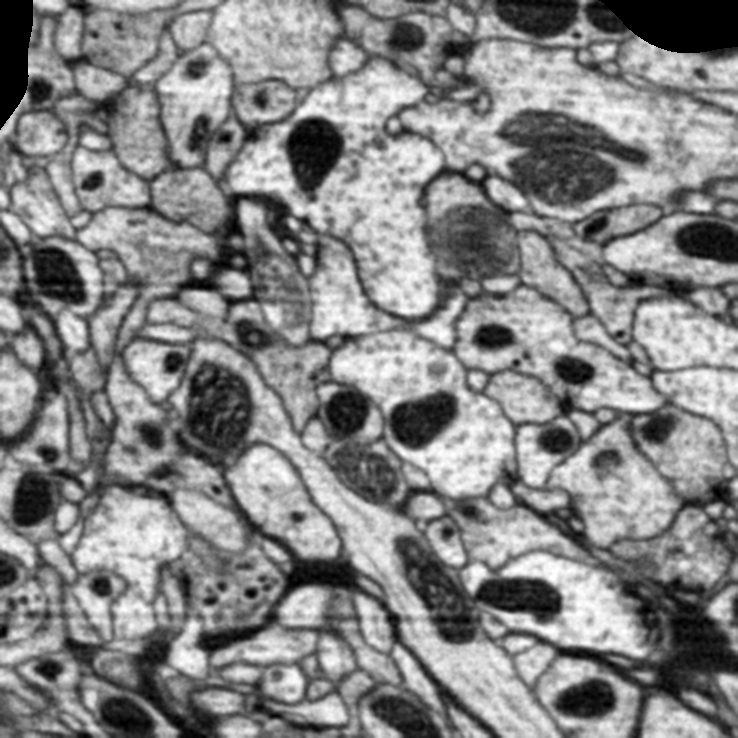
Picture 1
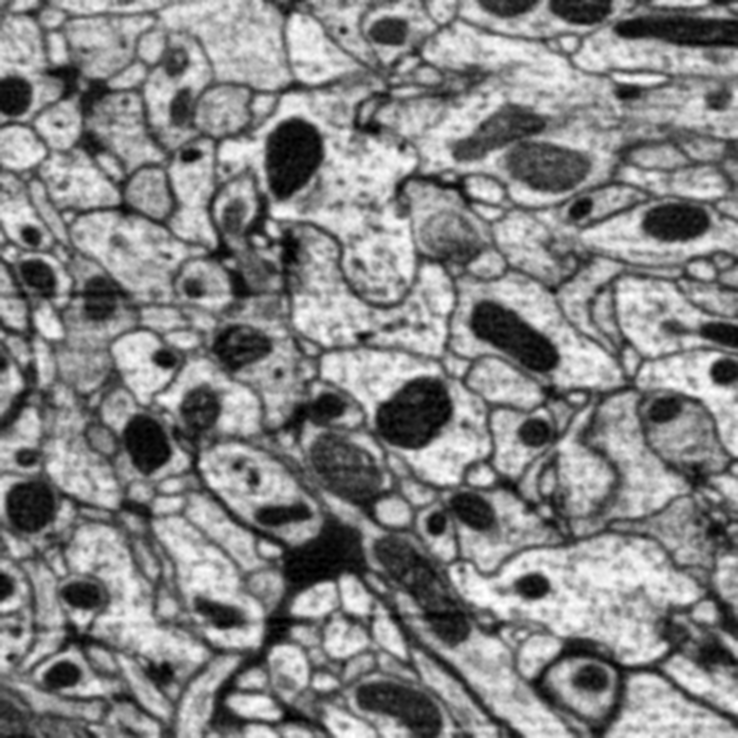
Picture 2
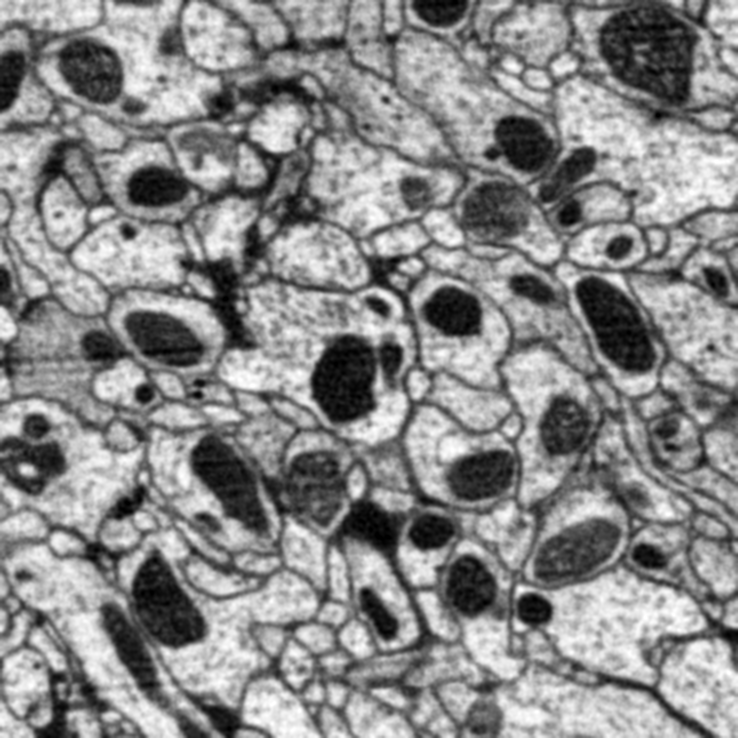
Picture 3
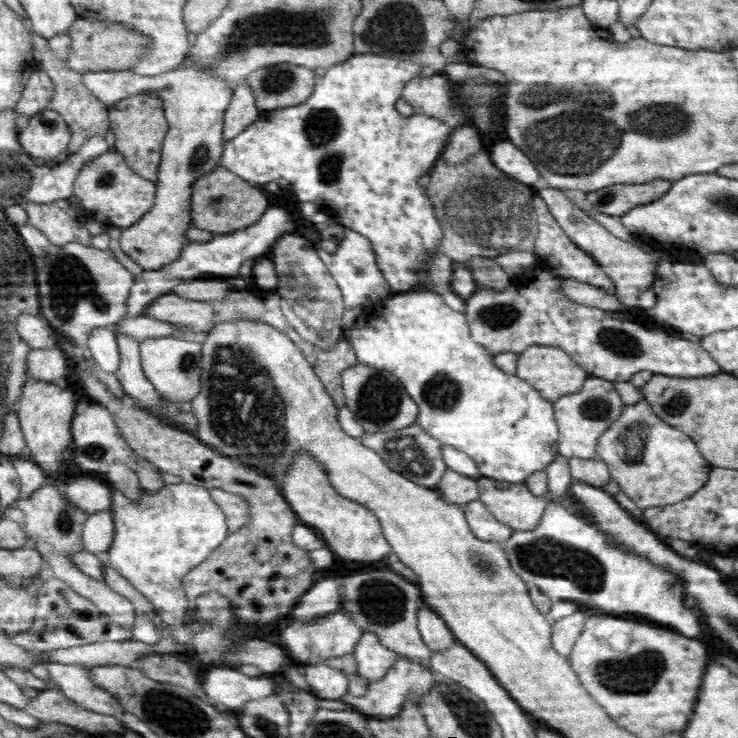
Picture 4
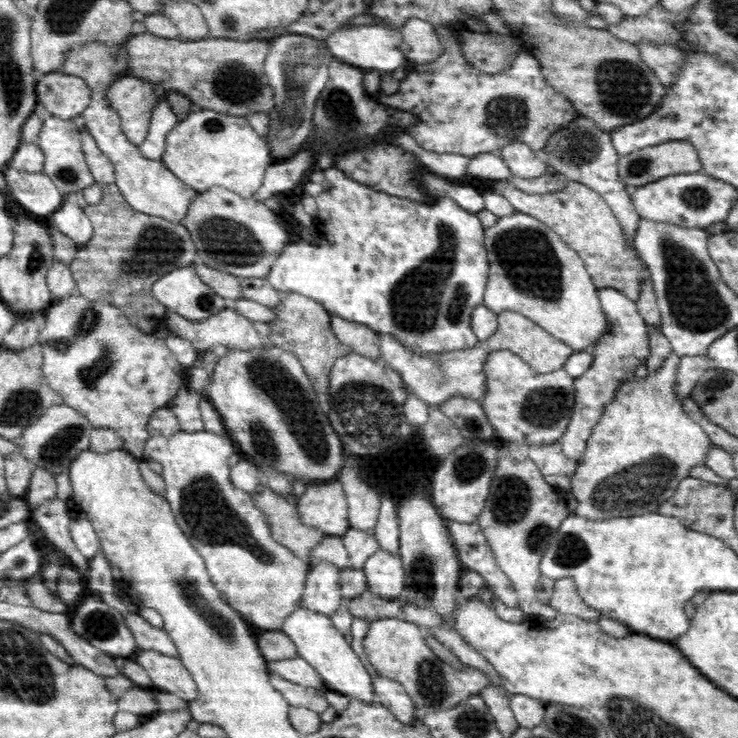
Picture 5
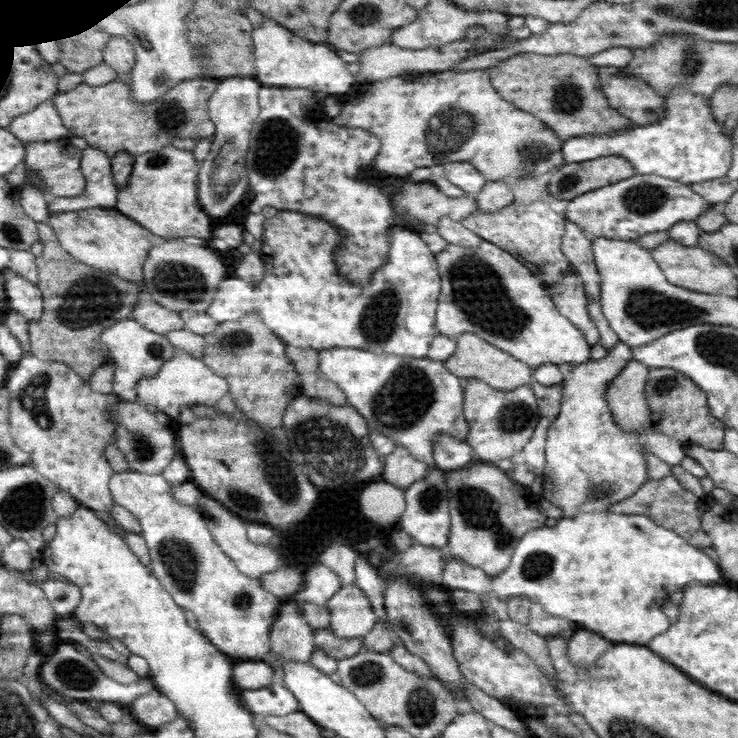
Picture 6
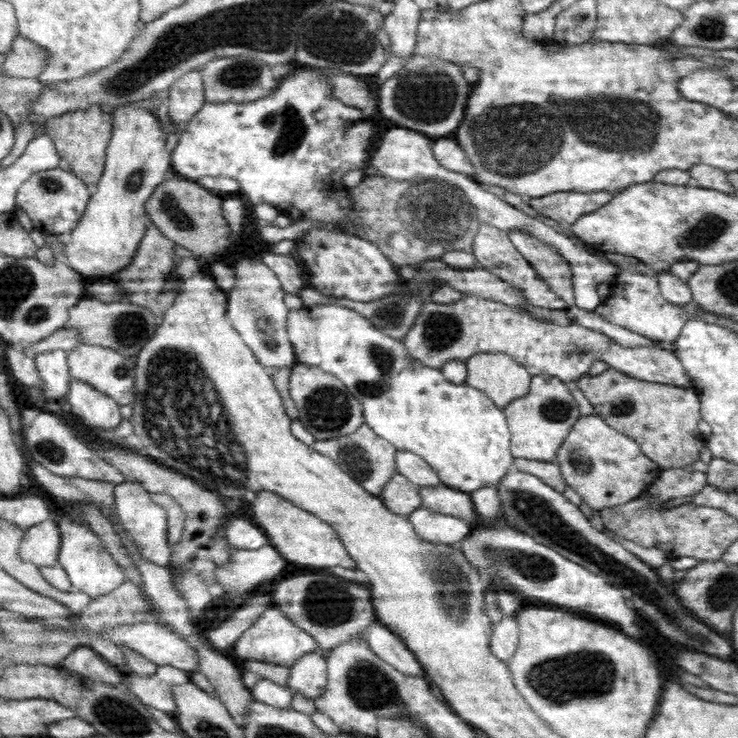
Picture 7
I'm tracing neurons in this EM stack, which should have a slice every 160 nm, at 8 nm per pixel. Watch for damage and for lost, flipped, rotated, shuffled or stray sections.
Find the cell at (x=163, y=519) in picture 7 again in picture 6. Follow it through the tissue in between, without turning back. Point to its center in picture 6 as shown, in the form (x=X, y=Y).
(x=120, y=597)

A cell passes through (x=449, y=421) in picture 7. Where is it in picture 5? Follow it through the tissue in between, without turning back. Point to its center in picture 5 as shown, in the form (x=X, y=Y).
(x=436, y=378)

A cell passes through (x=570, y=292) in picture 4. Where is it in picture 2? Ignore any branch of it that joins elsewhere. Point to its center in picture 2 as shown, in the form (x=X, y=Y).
(x=577, y=296)

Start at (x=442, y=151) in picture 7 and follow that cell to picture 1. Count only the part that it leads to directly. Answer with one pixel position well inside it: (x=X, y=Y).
(x=501, y=192)

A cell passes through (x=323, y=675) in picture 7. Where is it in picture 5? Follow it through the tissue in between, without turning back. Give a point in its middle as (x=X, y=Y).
(x=384, y=571)

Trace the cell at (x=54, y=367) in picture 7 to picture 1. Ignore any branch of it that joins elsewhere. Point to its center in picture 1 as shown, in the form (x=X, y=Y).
(x=74, y=331)

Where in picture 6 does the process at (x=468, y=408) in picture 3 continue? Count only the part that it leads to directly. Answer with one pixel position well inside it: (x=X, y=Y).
(x=474, y=359)

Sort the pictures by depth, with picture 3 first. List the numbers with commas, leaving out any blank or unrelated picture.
3, 5, 6, 2, 1, 4, 7

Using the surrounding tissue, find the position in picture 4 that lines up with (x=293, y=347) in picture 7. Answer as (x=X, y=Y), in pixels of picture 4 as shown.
(x=346, y=346)

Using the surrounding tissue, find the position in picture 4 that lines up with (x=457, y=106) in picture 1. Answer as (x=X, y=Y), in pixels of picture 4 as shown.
(x=466, y=80)

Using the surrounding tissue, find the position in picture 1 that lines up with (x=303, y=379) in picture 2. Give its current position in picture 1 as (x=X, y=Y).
(x=320, y=377)

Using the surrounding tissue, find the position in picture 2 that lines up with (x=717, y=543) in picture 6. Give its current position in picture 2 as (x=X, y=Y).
(x=727, y=565)

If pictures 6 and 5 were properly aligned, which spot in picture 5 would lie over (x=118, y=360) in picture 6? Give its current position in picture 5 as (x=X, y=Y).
(x=162, y=317)

